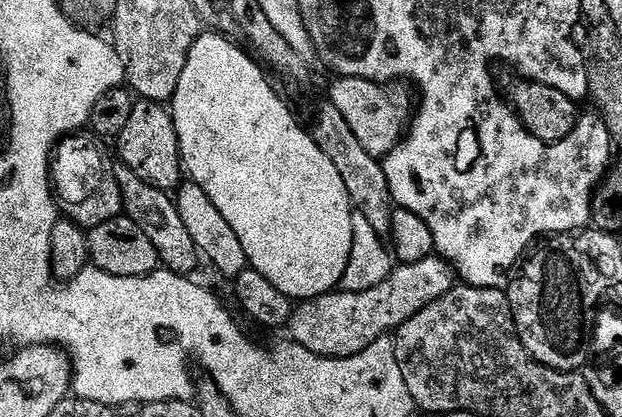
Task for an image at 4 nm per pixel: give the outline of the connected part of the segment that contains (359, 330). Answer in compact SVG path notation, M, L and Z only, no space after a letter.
M438 254L425 257L425 261L413 261L412 263L399 263L392 270L381 285L373 285L373 289L365 289L361 293L349 293L342 289L336 289L325 293L321 297L302 300L291 312L289 324L290 342L309 349L309 353L319 355L322 359L344 359L361 353L361 349L367 349L373 341L390 336L398 331L405 321L412 319L421 309L429 305L446 300L447 295L457 286L455 270L440 259Z

